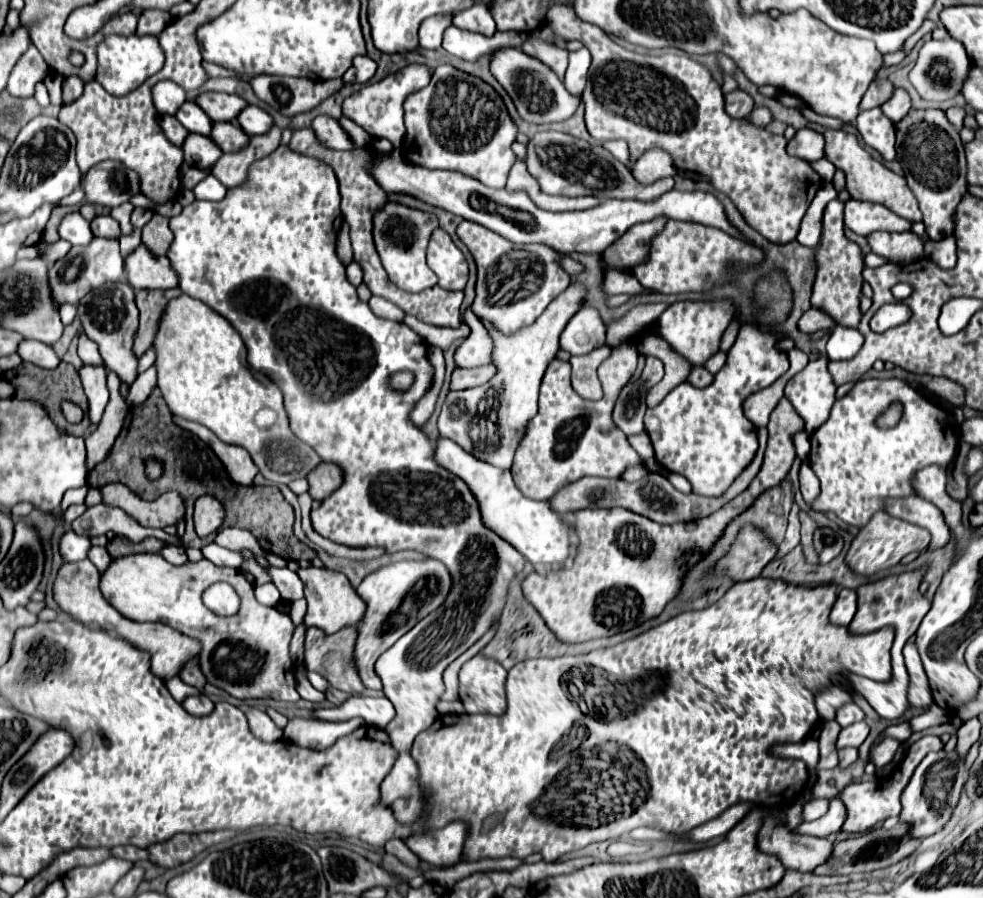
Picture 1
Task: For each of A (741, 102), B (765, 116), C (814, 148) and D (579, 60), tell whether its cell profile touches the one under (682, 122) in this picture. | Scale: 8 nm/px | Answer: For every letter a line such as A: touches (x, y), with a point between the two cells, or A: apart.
A: touches (727, 112)
B: touches (753, 125)
C: touches (795, 155)
D: touches (588, 70)

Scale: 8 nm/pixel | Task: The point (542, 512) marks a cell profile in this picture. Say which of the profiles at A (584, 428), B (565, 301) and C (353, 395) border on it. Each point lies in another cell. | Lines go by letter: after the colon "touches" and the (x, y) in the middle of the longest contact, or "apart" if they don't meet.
A: touches (522, 492)
B: touches (485, 460)
C: touches (478, 504)

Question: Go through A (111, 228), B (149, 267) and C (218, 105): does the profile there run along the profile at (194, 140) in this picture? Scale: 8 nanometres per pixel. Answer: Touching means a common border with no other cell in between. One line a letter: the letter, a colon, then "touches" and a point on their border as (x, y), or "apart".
A: apart
B: apart
C: apart

